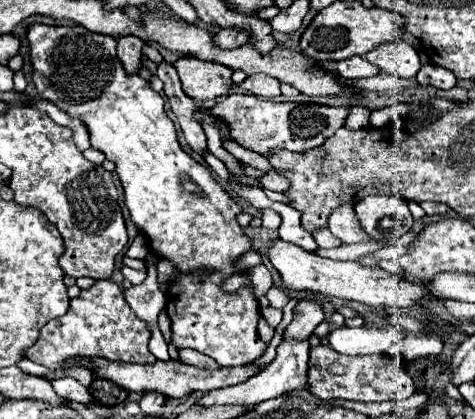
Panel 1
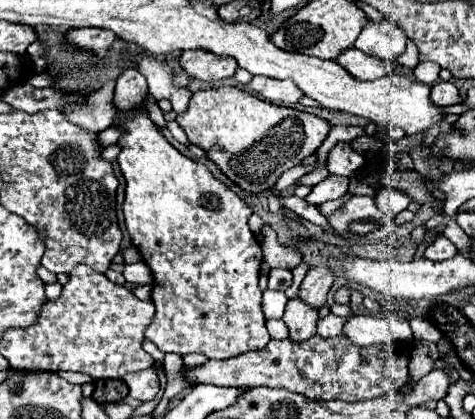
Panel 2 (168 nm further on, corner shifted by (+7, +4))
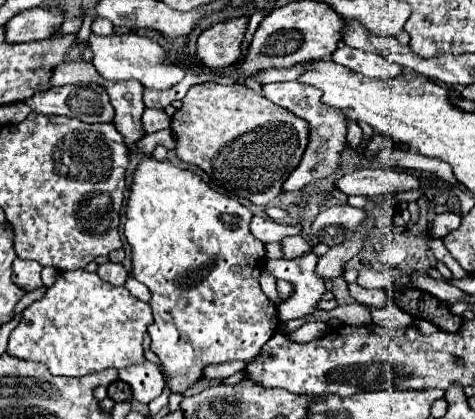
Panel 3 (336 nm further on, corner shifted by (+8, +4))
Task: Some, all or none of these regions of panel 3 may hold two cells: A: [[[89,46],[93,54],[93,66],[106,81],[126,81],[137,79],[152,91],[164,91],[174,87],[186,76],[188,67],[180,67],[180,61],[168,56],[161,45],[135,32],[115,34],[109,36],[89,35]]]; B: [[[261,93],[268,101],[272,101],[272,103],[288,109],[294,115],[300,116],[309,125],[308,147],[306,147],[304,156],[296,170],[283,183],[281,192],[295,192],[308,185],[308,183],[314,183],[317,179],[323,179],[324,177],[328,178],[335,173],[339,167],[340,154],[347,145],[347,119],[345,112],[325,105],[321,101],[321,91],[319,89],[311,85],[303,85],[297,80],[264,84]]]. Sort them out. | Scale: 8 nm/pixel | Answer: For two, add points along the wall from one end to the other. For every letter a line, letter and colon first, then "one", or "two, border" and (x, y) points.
A: one
B: one

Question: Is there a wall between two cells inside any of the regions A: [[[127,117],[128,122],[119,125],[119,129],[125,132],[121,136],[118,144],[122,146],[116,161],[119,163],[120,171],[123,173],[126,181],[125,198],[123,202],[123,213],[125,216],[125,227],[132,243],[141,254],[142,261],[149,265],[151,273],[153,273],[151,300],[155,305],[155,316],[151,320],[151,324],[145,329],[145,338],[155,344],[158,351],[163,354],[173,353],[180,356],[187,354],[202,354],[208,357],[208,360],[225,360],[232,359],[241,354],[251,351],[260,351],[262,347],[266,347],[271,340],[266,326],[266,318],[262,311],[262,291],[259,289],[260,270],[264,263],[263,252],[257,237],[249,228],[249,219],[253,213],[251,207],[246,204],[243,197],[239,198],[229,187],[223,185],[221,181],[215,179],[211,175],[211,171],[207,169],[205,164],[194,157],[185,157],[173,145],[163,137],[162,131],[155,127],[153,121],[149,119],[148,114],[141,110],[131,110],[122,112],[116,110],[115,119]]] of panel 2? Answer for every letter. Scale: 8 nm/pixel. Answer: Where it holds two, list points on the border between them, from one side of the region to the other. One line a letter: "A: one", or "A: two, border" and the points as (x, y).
A: one

